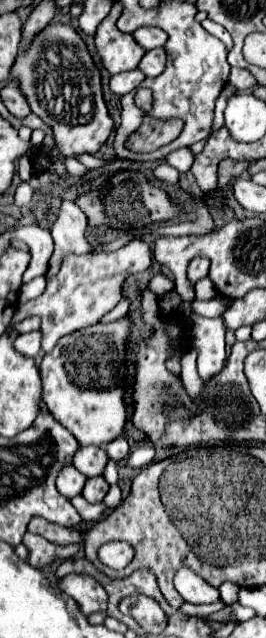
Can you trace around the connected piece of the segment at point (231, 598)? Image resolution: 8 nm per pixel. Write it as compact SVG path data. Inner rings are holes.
M222 583L222 585L220 585L220 597L222 597L222 601L228 603L228 605L238 599L238 591L240 591L240 589L238 589L234 583Z

